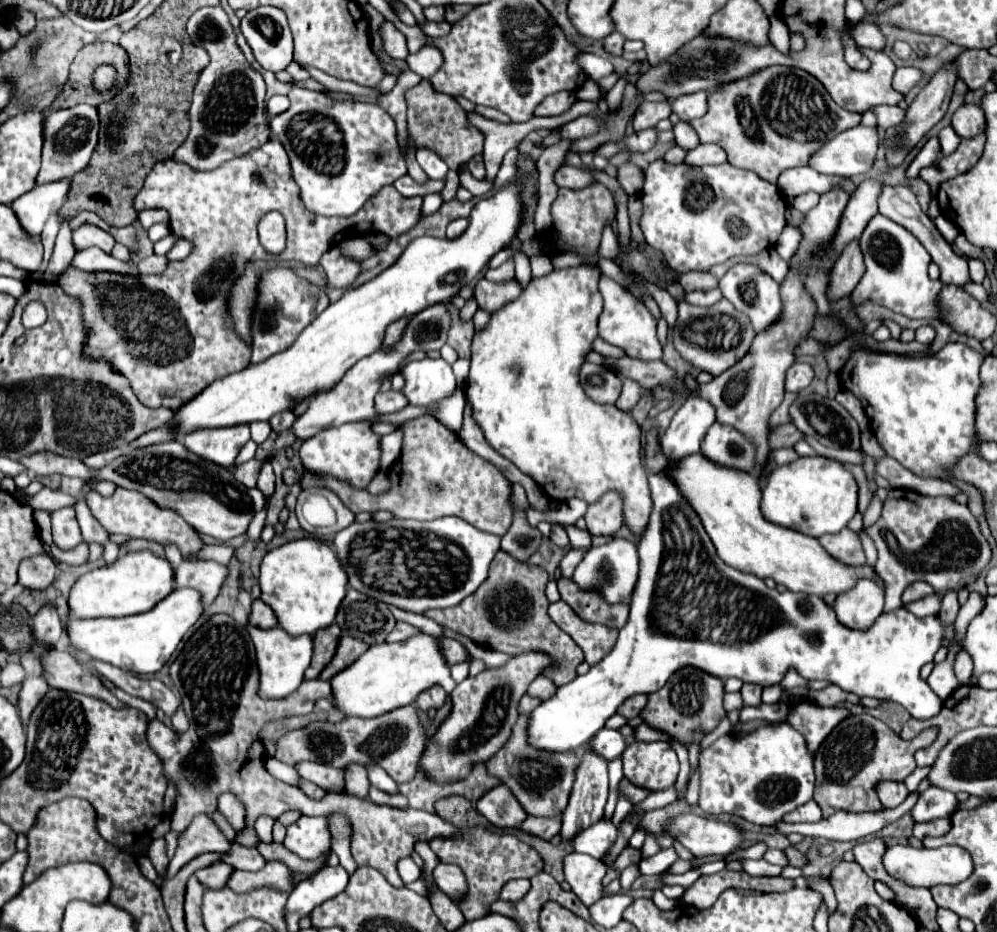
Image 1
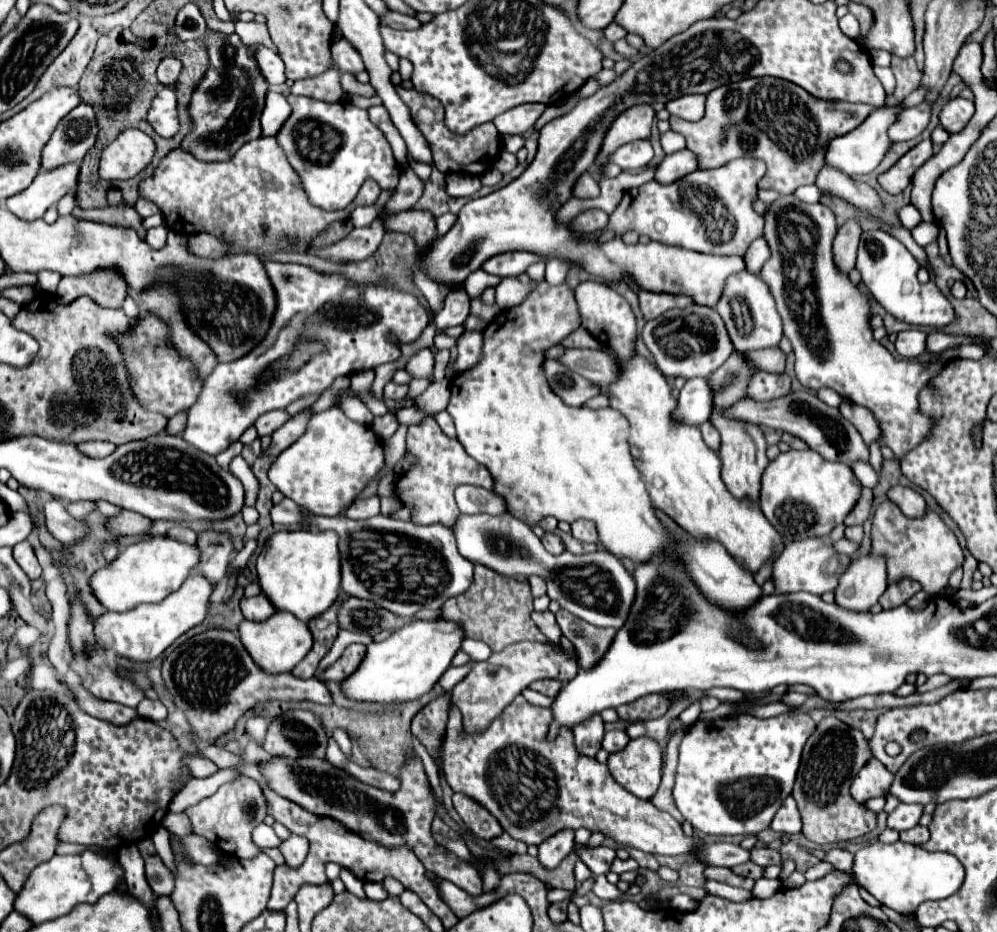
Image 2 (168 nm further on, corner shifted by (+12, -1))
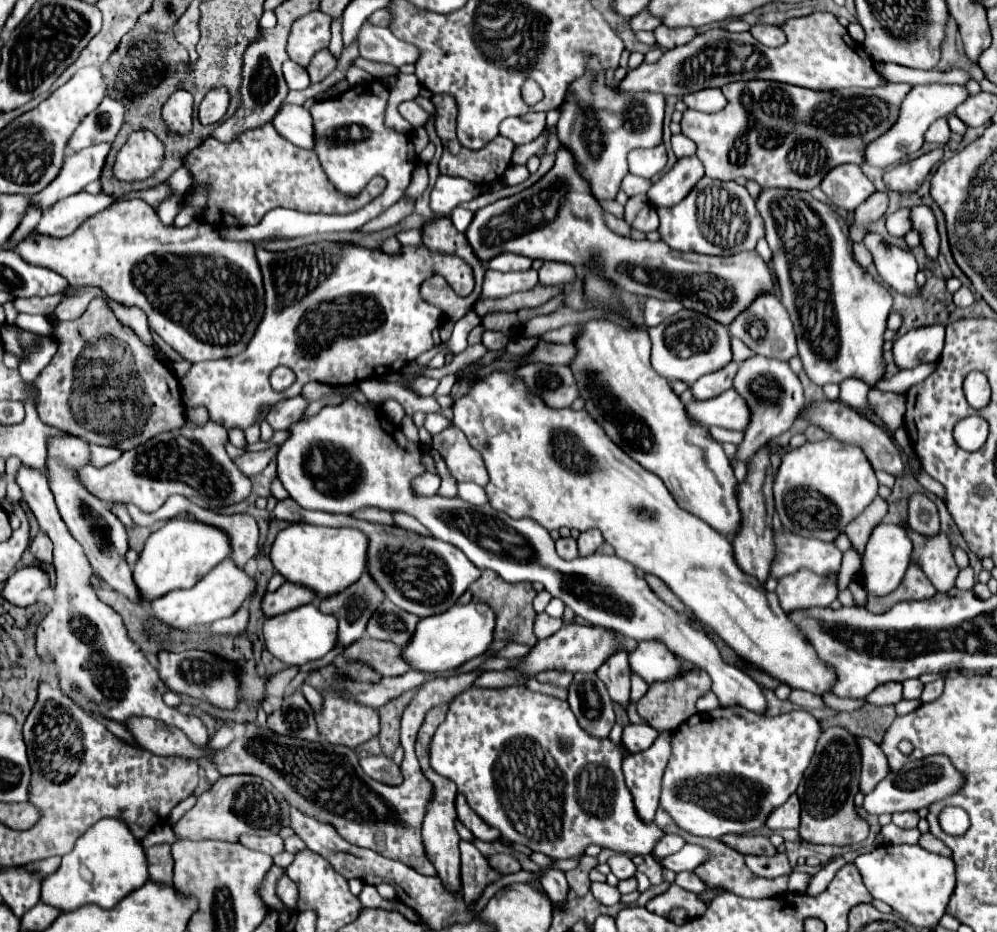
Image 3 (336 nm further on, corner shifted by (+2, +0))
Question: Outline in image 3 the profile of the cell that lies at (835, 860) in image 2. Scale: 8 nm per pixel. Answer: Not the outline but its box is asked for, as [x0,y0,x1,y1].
[806,857,844,895]

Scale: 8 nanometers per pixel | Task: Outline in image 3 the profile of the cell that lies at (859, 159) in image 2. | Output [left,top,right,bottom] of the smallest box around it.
[866,85,968,169]

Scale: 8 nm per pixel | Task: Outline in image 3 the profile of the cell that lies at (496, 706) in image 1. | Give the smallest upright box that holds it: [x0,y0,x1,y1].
[518,623,638,677]

